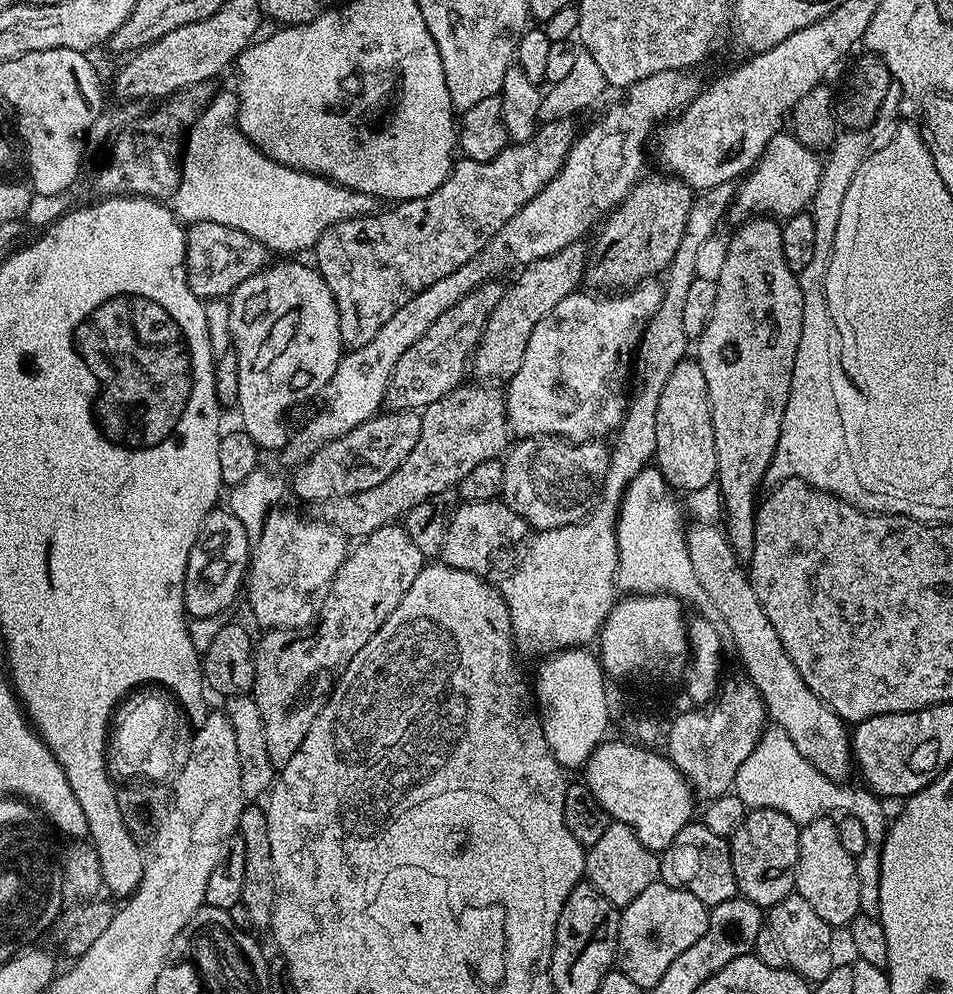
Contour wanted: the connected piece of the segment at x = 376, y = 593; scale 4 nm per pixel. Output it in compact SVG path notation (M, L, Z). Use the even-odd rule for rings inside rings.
M393 522L363 537L334 574L307 628L273 628L255 645L256 677L250 693L262 714L266 754L279 770L294 758L306 730L327 702L354 654L378 634L382 622L394 614L398 602L424 568L426 558L399 523Z

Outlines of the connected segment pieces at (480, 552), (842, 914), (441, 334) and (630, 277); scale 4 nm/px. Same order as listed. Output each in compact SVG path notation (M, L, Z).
M499 499L482 502L464 502L461 508L448 517L448 529L439 559L454 570L466 570L477 574L487 573L488 563L495 552L508 548L511 544L525 543L530 529L528 523L518 514L514 514Z
M821 818L801 827L794 892L806 898L806 902L814 906L814 914L818 914L818 918L834 930L843 929L852 923L854 917L861 915L856 859L846 854L846 849L842 847L835 819Z
M500 282L482 284L473 292L466 293L458 302L454 302L454 306L446 310L446 314L438 314L438 318L434 318L430 330L426 330L426 334L422 334L422 338L418 338L418 342L414 342L414 346L410 346L406 354L402 354L402 358L398 358L398 366L394 366L394 374L390 374L390 382L384 395L389 409L422 410L430 406L430 402L438 402L438 398L450 394L465 383L464 371L467 368L469 371L470 361L480 344L486 322L490 314L494 314L494 306L498 306L498 302L504 297L504 290L505 285Z
M671 174L659 175L645 175L637 180L632 185L632 191L628 193L628 197L608 213L606 217L608 225L601 230L600 237L596 240L596 252L594 248L586 269L586 284L589 289L627 290L635 288L644 280L659 277L659 272L661 275L670 266L674 254L678 254L678 246L686 230L686 218L690 218L694 192L683 180L678 180Z

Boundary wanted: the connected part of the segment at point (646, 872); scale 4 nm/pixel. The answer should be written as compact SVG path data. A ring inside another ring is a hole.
M610 822L598 838L598 842L587 845L584 853L584 874L587 883L591 884L616 908L623 909L646 886L657 883L660 880L660 856L655 852L646 850L642 842L638 842L638 834L630 826L619 822Z

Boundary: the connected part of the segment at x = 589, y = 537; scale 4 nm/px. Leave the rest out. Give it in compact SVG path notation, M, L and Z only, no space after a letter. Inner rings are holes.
M615 495L602 496L595 501L594 507L584 519L570 526L558 526L554 530L545 532L537 531L527 541L528 553L525 554L524 561L517 566L516 573L505 578L502 595L508 607L508 623L512 638L515 647L521 653L529 652L530 655L536 656L535 658L540 658L565 648L591 645L591 640L593 643L599 637L600 627L604 625L610 610L616 605L618 599L616 587L618 500Z

